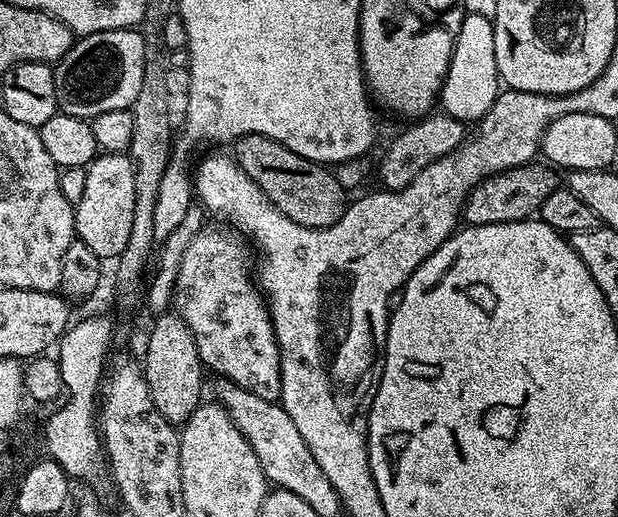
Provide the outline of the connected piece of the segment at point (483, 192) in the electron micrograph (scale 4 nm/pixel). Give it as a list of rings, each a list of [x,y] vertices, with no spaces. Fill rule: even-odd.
[[[538,164],[514,166],[502,173],[483,178],[462,204],[461,220],[466,225],[488,226],[489,223],[516,222],[531,218],[560,183],[559,177],[556,177],[557,172],[551,166]]]

